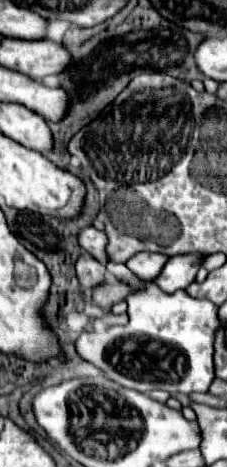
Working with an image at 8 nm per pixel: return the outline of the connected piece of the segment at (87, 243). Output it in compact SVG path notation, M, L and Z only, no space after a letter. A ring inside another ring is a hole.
M87 226L77 234L77 240L79 240L79 246L85 252L89 252L93 258L97 258L99 262L107 262L107 256L105 256L107 236L105 236L105 232L101 232L93 226Z

